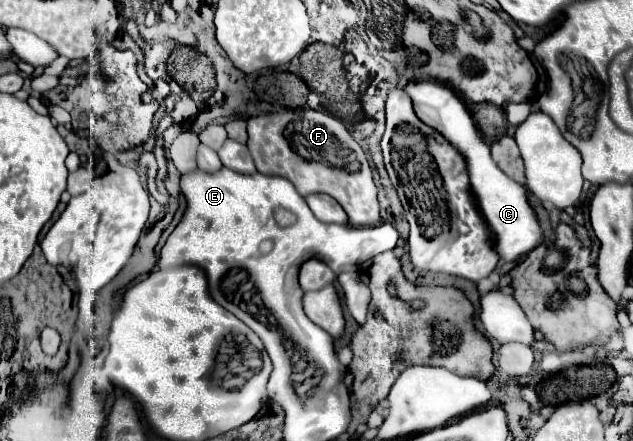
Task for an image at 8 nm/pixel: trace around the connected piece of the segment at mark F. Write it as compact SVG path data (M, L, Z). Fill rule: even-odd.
M305 109L305 111L295 111L295 113L285 111L285 113L253 117L249 119L247 129L245 129L243 119L235 119L235 121L229 121L225 129L231 139L241 141L241 143L247 141L247 131L249 131L247 147L251 151L251 157L259 173L279 175L293 181L297 193L301 193L303 197L309 193L331 195L335 201L341 203L353 227L371 227L381 221L379 203L377 203L377 187L373 183L367 157L339 119L329 117L327 113L321 113L321 111ZM269 117L281 119L281 127L275 129L275 121Z

